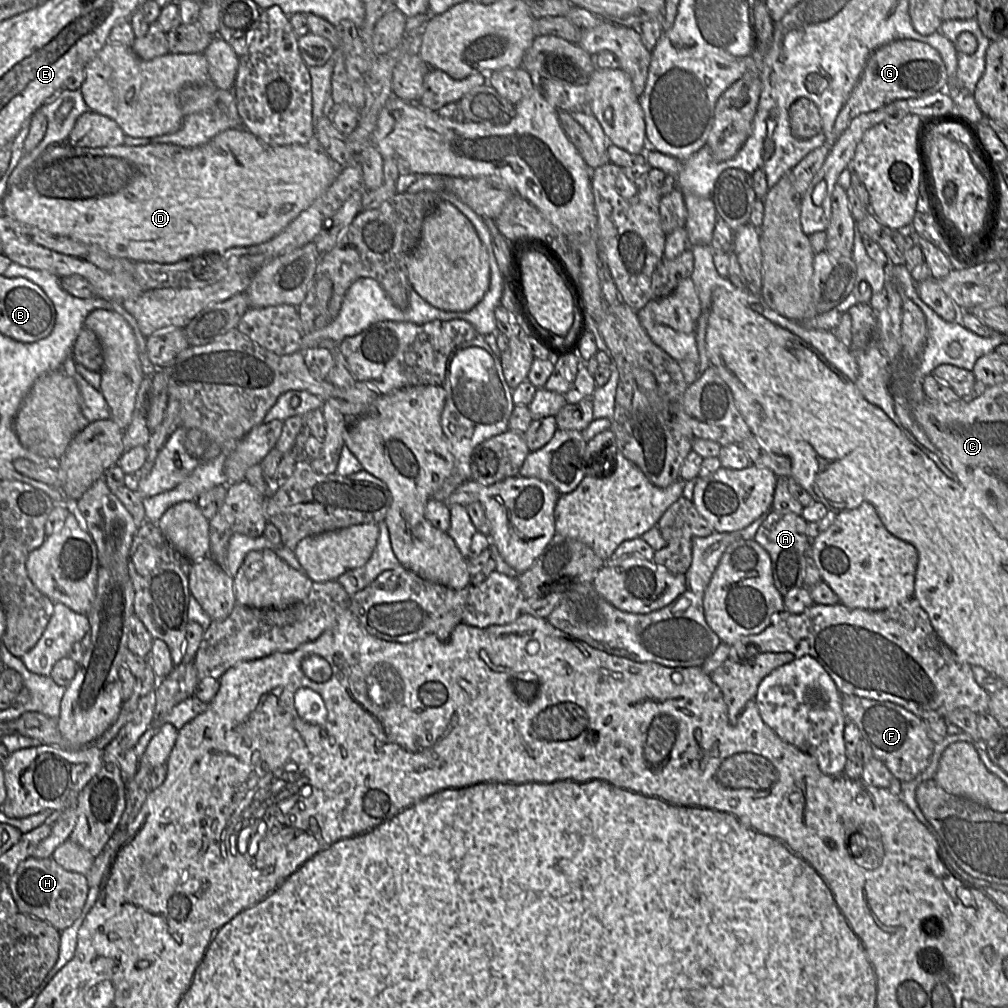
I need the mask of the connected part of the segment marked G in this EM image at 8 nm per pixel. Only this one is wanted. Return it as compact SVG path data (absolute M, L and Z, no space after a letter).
M901 39L877 48L869 56L858 82L840 110L832 133L824 139L821 146L807 154L791 169L790 180L800 199L816 172L822 167L833 144L854 118L863 113L876 111L895 100L918 98L946 91L947 85L948 76L944 62L937 50L930 45L917 40Z

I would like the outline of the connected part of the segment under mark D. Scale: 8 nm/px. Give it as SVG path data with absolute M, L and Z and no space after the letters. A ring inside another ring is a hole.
M245 128L225 130L206 144L192 148L165 143L144 146L124 144L115 147L83 148L74 147L66 141L48 147L23 173L19 182L8 188L1 203L1 212L3 215L21 223L35 226L47 233L99 246L113 257L133 262L171 264L205 254L221 254L231 248L256 246L273 239L333 184L341 170L341 166L321 150L313 150L307 144L268 145Z

